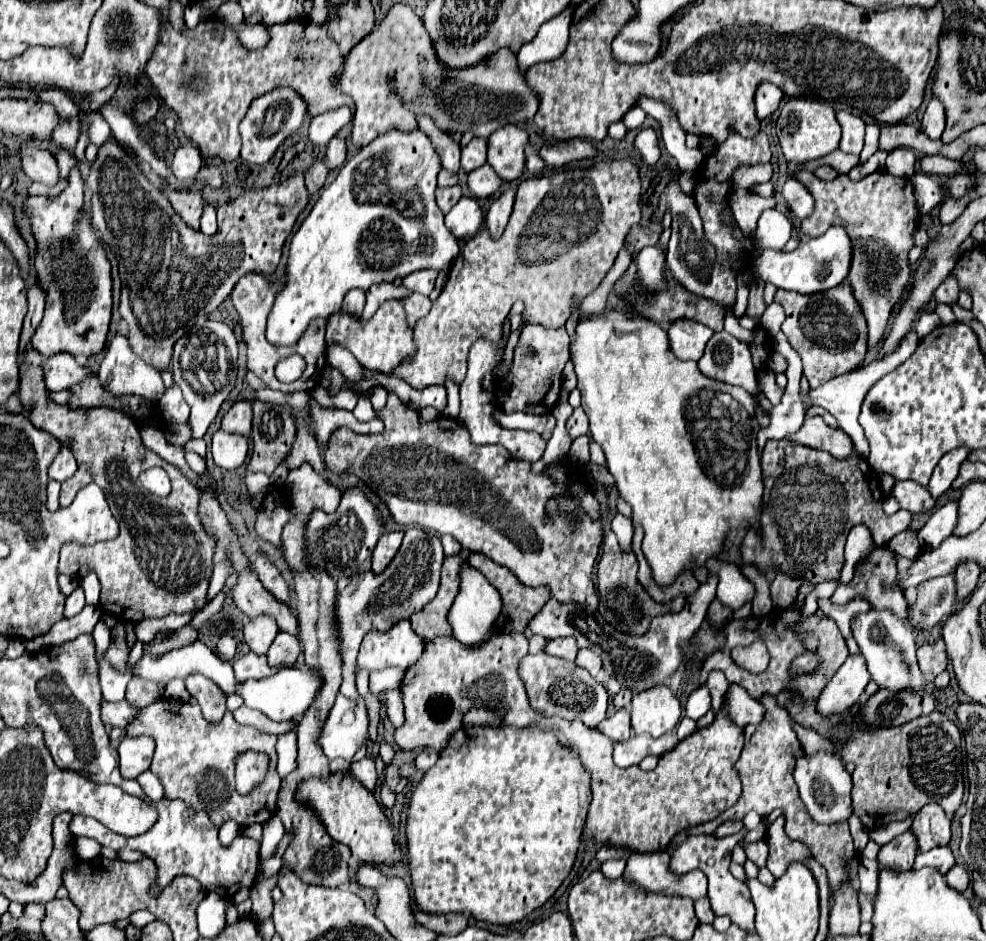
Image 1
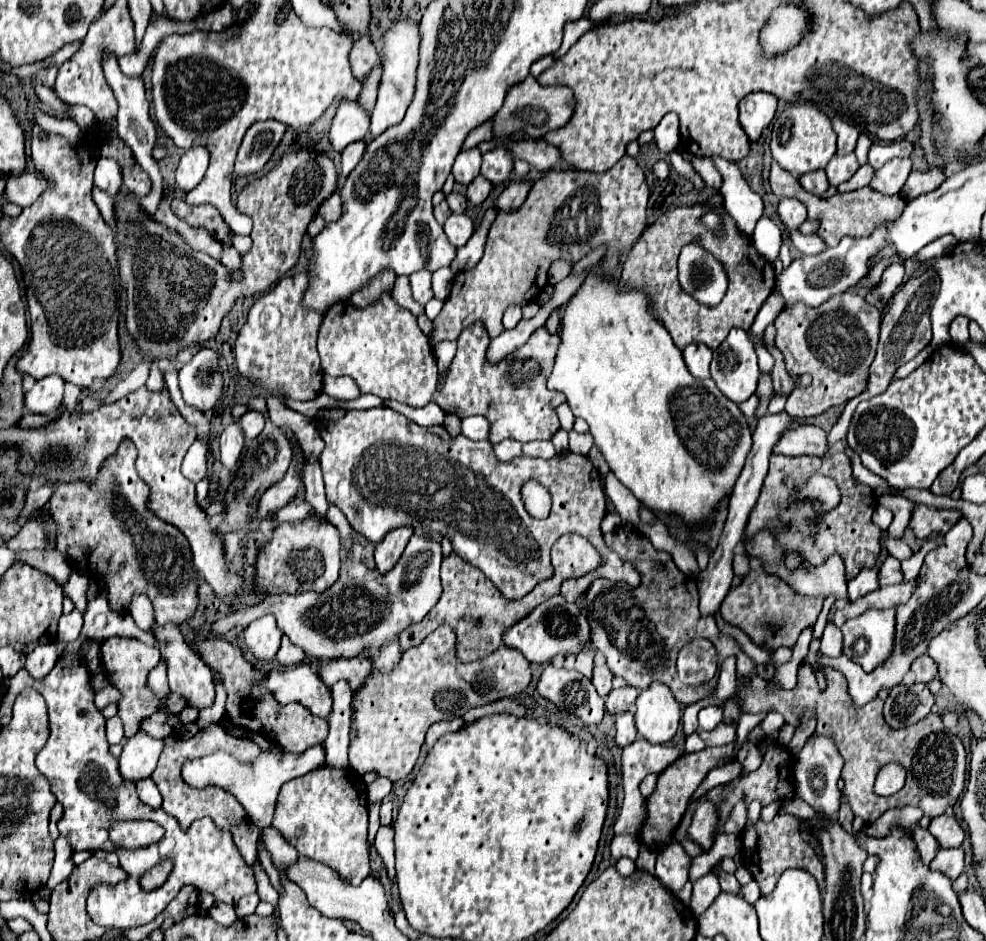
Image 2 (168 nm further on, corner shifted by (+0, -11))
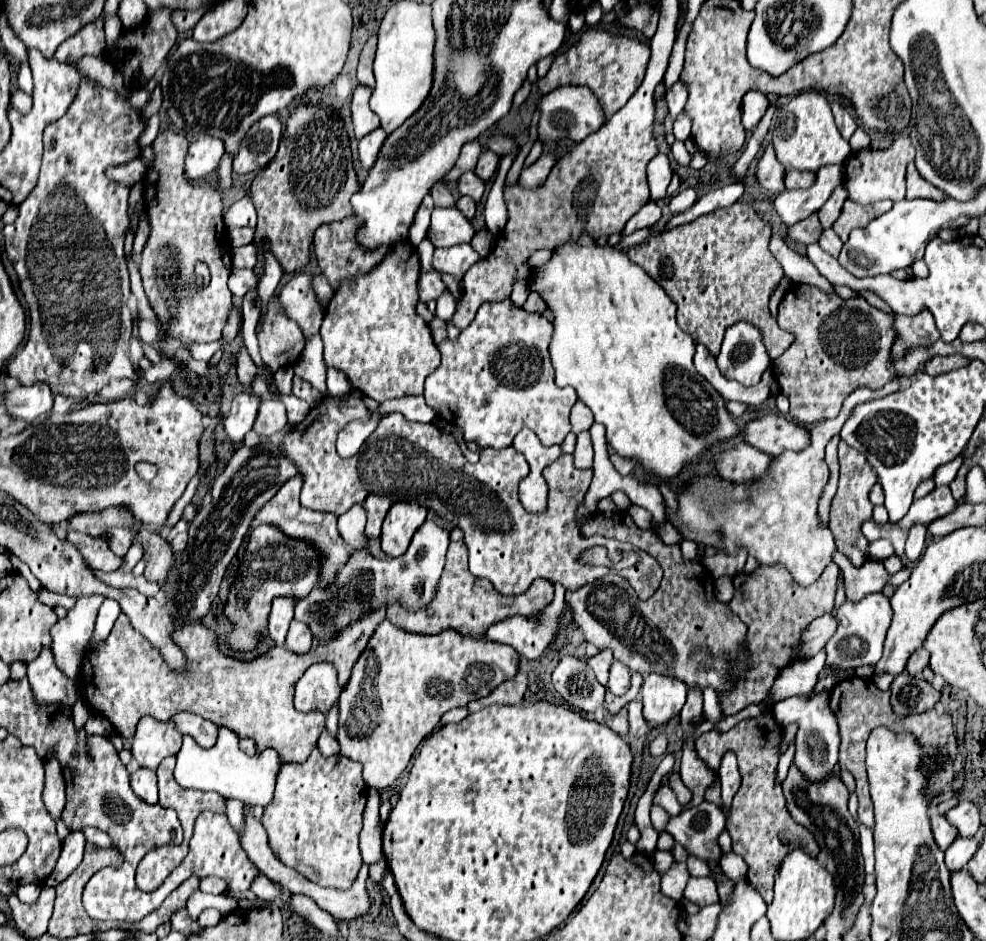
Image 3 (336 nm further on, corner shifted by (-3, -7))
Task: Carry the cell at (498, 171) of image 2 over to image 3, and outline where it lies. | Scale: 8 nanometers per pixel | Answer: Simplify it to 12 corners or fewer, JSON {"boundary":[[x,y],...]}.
{"boundary":[[487,149],[481,153],[475,173],[483,181],[497,173],[499,155]]}

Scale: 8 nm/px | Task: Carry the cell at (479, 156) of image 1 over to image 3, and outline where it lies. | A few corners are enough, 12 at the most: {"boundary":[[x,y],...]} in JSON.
{"boundary":[[477,139],[465,143],[445,181],[457,181],[475,171],[483,147]]}

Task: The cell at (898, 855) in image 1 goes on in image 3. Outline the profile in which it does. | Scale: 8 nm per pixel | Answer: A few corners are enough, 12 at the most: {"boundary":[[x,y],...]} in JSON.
{"boundary":[[931,815],[935,843],[945,851],[957,837],[943,815]]}

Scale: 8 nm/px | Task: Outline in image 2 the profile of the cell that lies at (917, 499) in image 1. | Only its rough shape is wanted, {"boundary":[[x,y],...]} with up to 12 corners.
{"boundary":[[918,505],[910,527],[918,539],[948,533],[960,509]]}

